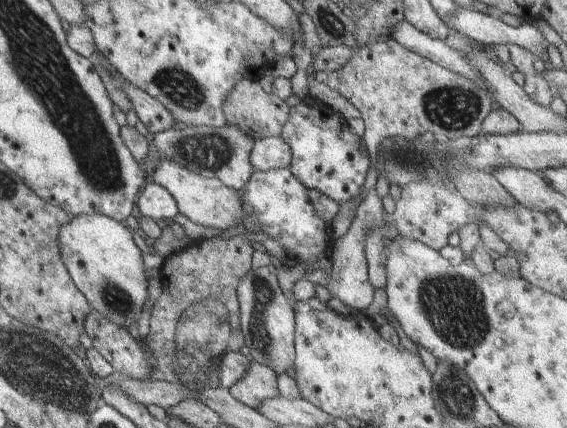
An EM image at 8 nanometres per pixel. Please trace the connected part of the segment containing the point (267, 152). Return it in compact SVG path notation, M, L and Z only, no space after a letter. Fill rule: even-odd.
M264 137L256 140L251 163L257 173L267 173L274 169L289 168L293 152L286 140L279 137Z

